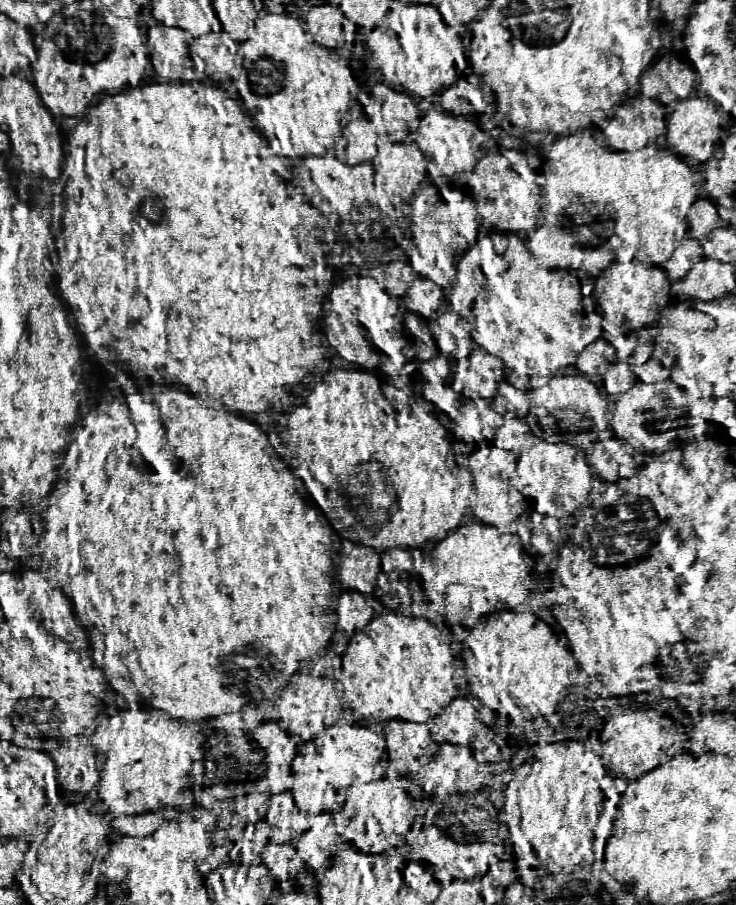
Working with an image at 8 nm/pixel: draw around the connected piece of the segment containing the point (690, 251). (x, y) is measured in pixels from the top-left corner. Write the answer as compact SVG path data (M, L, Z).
M686 237L680 247L670 255L668 261L662 263L662 269L670 279L682 279L698 261L702 261L702 247L696 239Z

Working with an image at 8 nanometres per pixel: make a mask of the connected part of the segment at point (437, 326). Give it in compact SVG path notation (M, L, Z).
M446 311L432 321L432 335L440 353L452 359L464 359L472 353L474 341L470 337L470 323L454 311Z

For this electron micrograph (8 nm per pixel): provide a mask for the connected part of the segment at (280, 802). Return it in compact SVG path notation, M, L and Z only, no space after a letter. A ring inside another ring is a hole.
M280 793L270 797L266 803L266 823L270 829L270 843L274 845L296 845L298 837L310 827L308 817L298 811L292 803L290 793Z

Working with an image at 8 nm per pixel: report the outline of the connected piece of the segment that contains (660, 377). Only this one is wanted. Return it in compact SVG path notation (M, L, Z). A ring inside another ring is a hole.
M650 359L650 361L646 361L644 365L634 367L634 373L636 373L638 381L642 381L642 383L650 383L650 385L668 379L666 369L662 369L662 365L660 365L656 359Z

